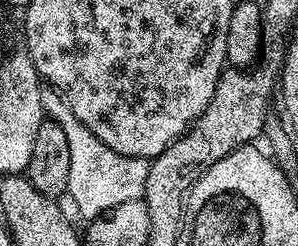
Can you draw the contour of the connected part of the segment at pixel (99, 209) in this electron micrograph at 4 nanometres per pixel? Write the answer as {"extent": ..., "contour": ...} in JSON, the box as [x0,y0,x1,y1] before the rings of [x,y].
{"extent":[41,83,151,218],"contour":[[[44,83],[41,90],[41,106],[46,119],[53,120],[65,130],[65,139],[69,141],[69,186],[66,195],[71,196],[75,208],[86,218],[104,215],[121,206],[121,202],[133,202],[143,199],[145,178],[149,178],[151,161],[145,158],[133,158],[109,150],[105,142],[96,138],[86,126],[73,114],[69,102],[54,88]]]}

